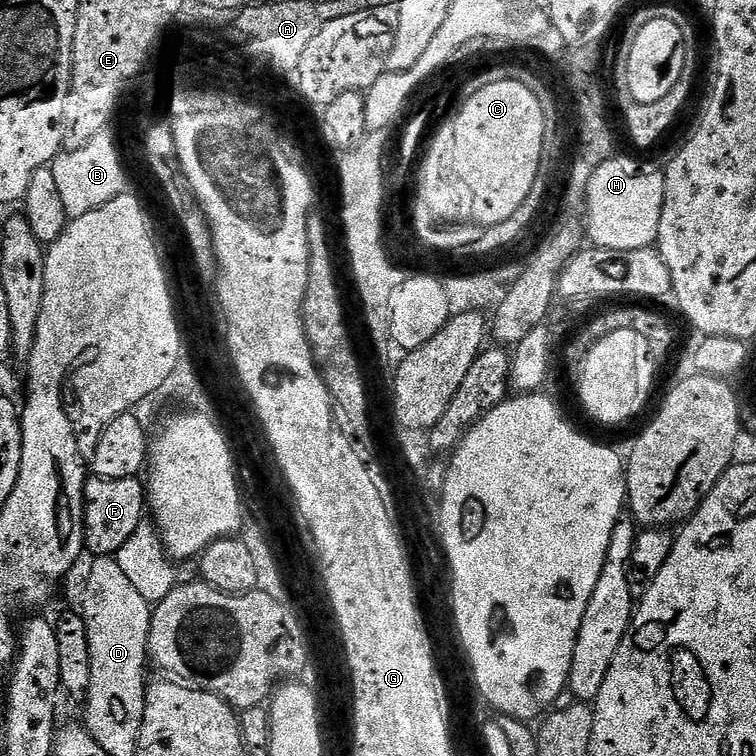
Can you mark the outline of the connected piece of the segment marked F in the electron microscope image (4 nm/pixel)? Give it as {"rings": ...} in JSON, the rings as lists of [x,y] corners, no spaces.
{"rings":[[[92,476],[84,482],[84,546],[95,557],[115,557],[116,551],[138,530],[138,526],[146,516],[146,484],[143,479],[131,476],[130,478],[102,478]]]}

